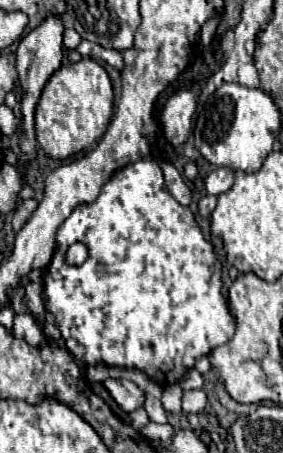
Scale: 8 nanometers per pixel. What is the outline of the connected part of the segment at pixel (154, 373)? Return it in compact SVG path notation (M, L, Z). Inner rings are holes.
M137 160L135 164L129 164L121 170L117 170L115 174L111 174L111 178L103 184L97 200L93 204L79 204L71 216L59 226L57 230L57 248L55 248L55 254L51 258L51 262L47 264L45 272L43 272L43 294L45 294L45 318L49 322L53 322L69 352L83 364L87 366L117 366L117 368L137 368L141 372L145 372L155 384L159 384L161 388L167 388L171 384L177 384L193 366L195 362L201 358L201 356L207 356L213 346L221 346L225 344L233 332L235 332L235 316L225 300L225 296L221 294L221 282L215 280L217 274L221 274L221 262L213 250L213 244L209 240L205 240L193 212L189 206L181 206L167 190L165 190L165 184L163 184L163 172L159 168L158 161L155 160ZM73 242L83 242L89 250L89 258L81 264L81 266L69 266L65 262L65 254L67 254L67 248L73 244Z

